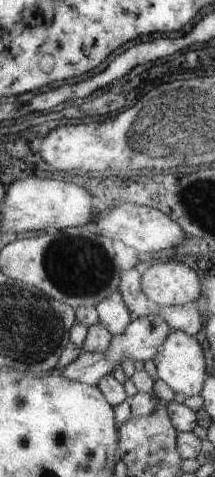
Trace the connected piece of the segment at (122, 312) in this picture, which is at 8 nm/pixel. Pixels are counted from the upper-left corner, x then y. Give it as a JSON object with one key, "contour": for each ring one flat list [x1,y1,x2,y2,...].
{"contour":[[118,291,104,298,94,308,98,315,98,322,112,336,118,336,130,322,129,310]]}

